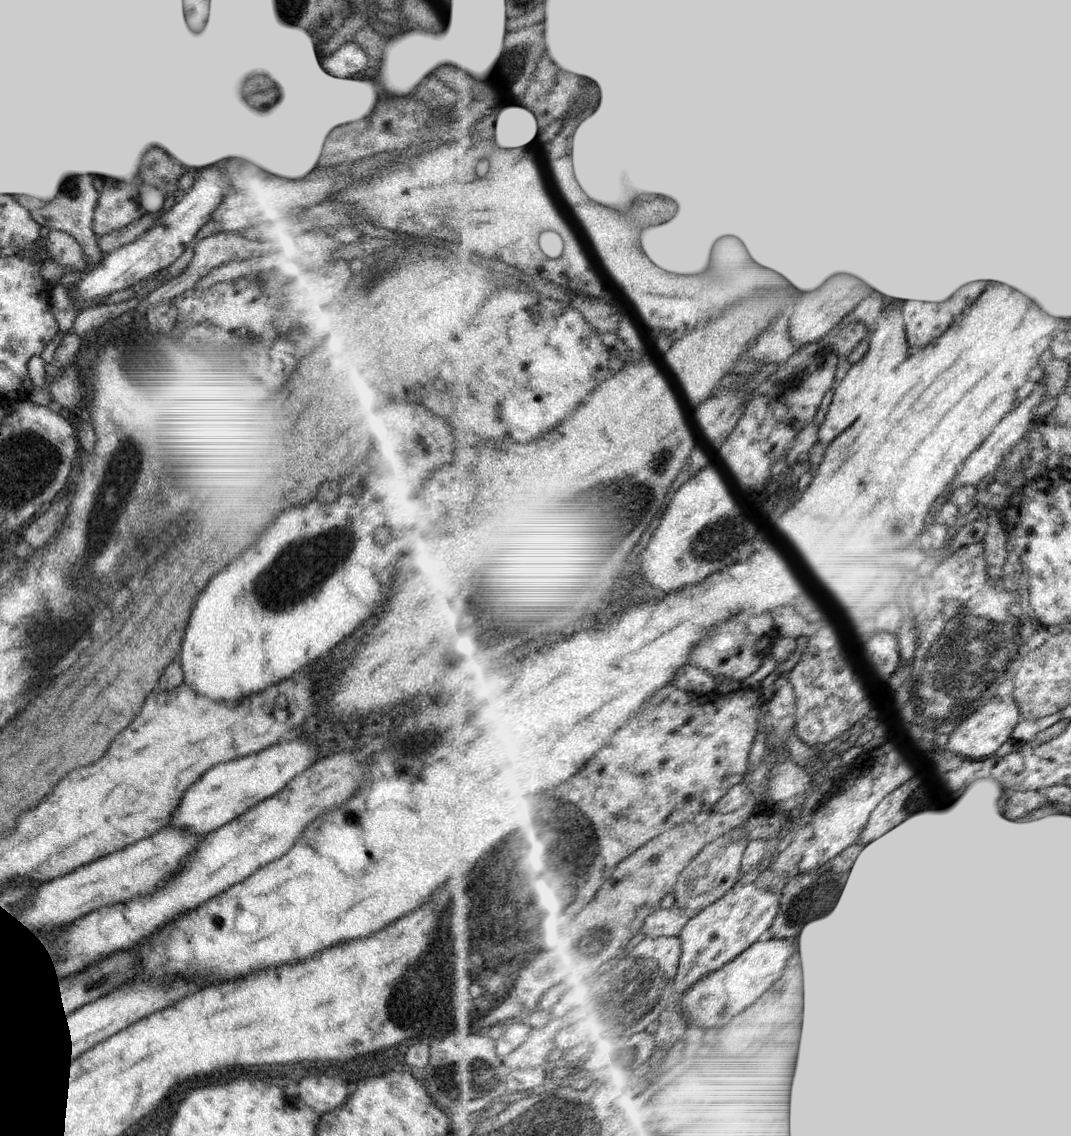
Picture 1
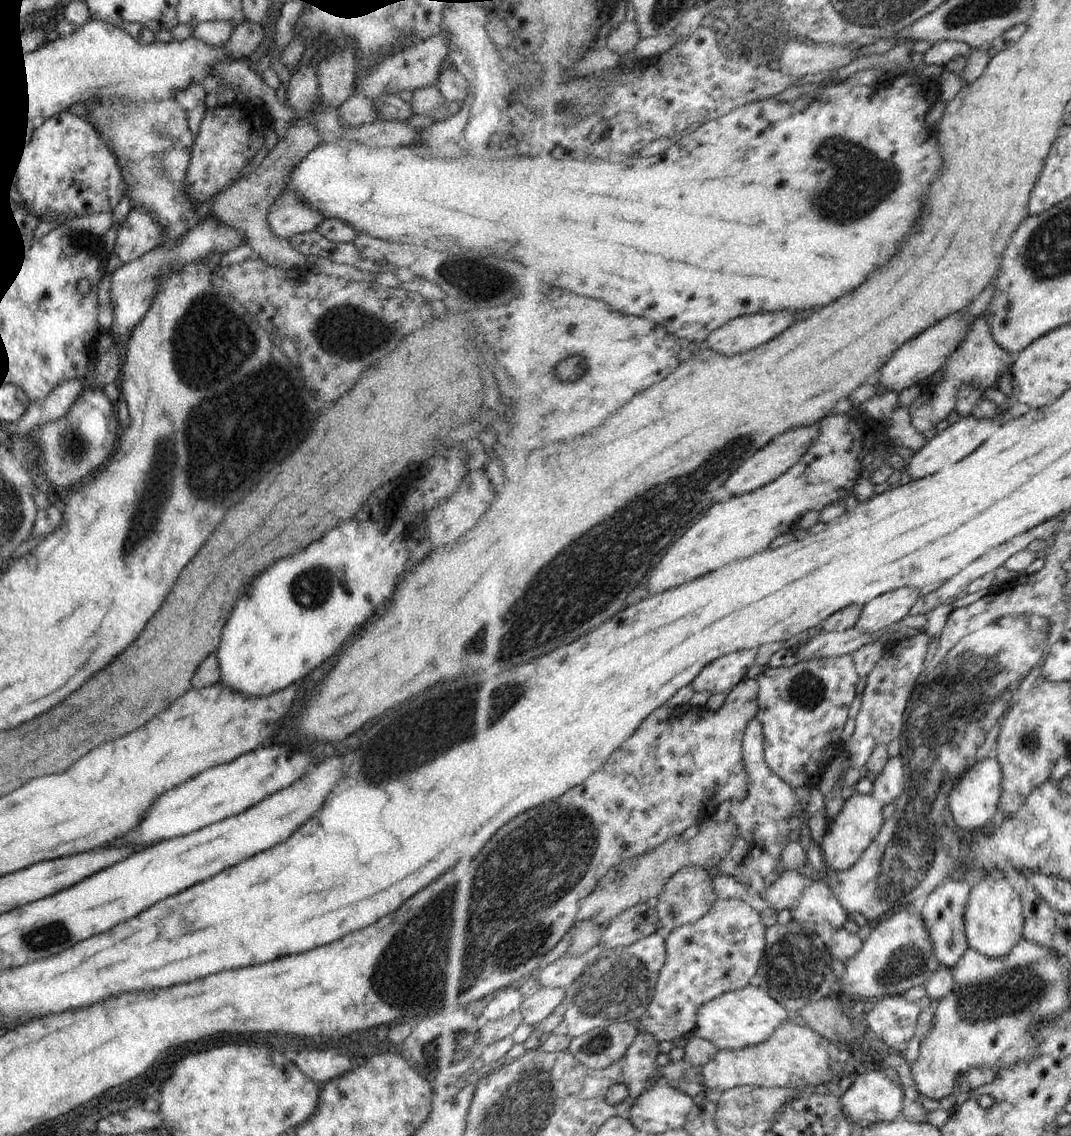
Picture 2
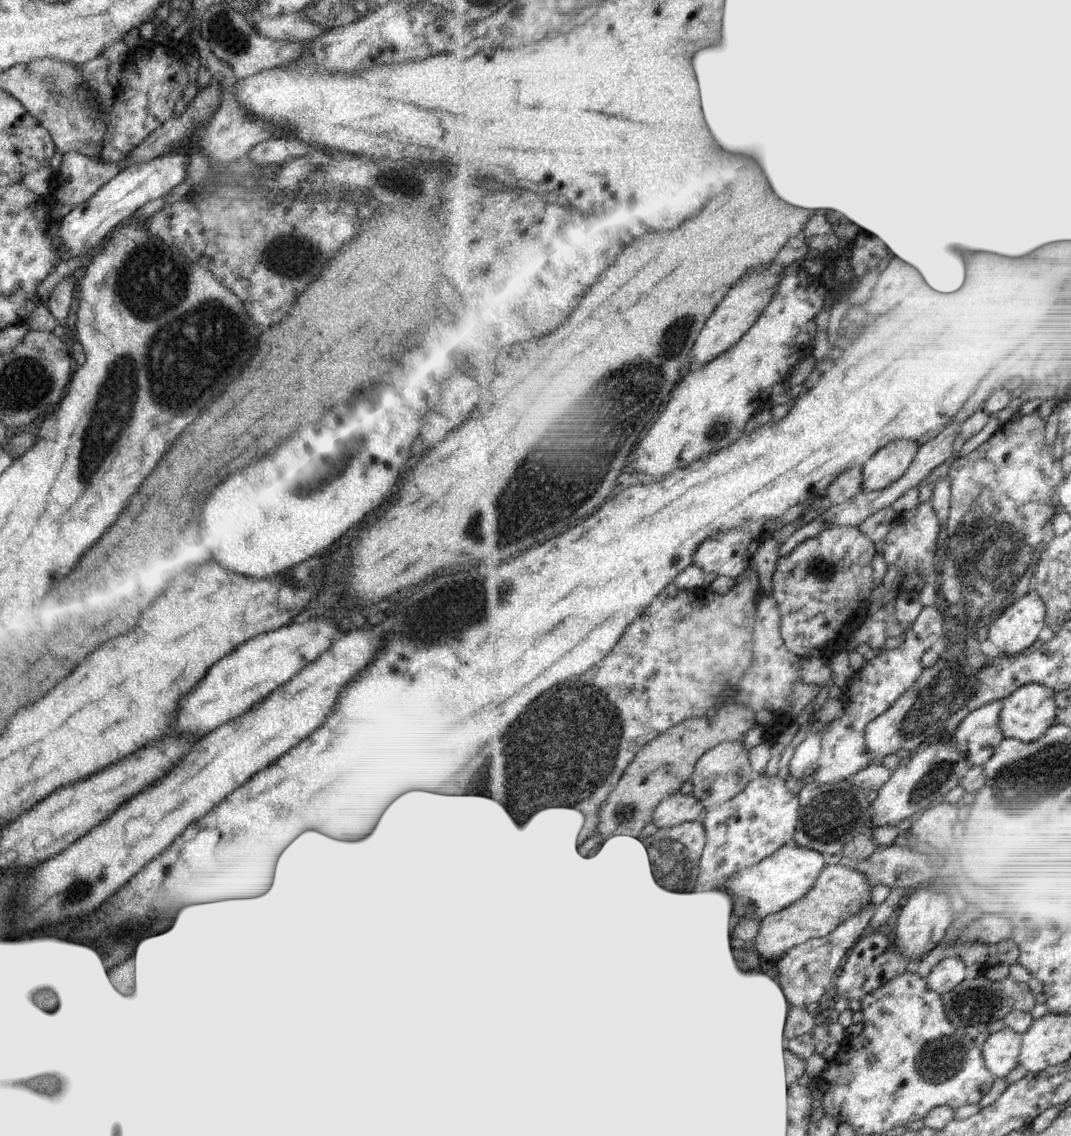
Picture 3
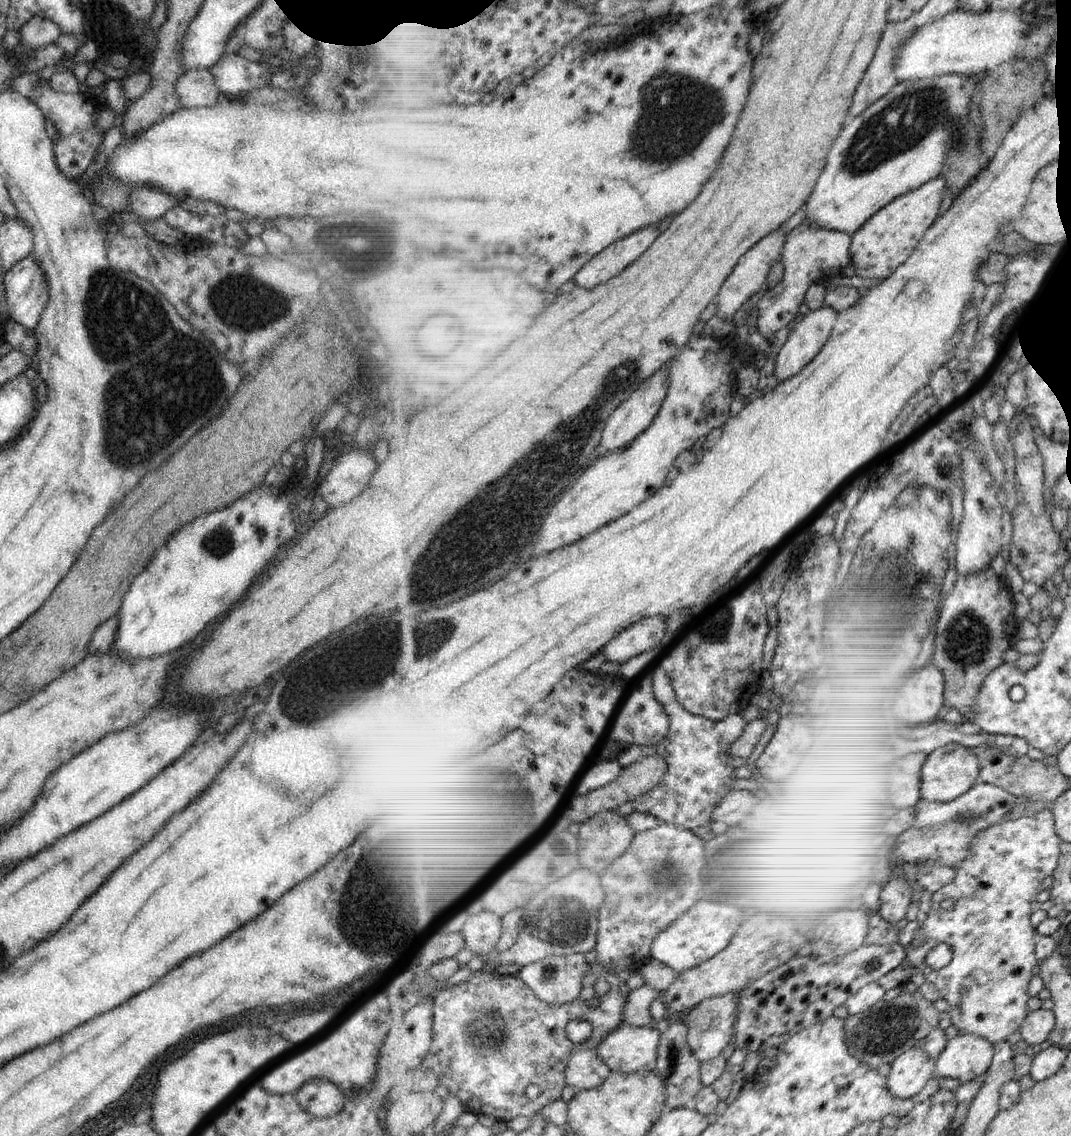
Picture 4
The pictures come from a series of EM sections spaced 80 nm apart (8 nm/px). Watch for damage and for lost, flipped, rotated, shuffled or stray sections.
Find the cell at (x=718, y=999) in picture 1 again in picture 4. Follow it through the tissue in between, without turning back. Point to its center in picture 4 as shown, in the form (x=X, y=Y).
(x=704, y=932)

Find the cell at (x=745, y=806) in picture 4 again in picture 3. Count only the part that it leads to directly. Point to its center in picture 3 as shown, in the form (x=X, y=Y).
(x=803, y=764)

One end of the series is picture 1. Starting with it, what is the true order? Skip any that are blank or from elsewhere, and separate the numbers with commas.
1, 3, 2, 4

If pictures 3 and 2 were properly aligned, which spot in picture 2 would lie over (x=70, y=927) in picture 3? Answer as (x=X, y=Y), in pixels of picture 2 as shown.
(x=37, y=964)

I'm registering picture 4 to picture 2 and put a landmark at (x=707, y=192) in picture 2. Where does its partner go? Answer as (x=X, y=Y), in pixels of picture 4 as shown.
(x=557, y=133)

